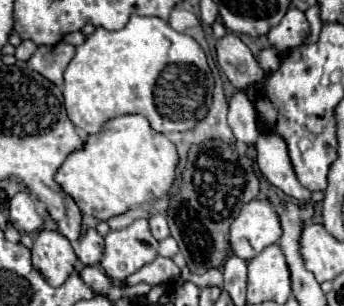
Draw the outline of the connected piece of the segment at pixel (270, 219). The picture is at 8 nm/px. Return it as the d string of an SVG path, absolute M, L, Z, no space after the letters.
M253 199L231 223L231 249L243 261L253 259L281 237L279 217L269 201Z

